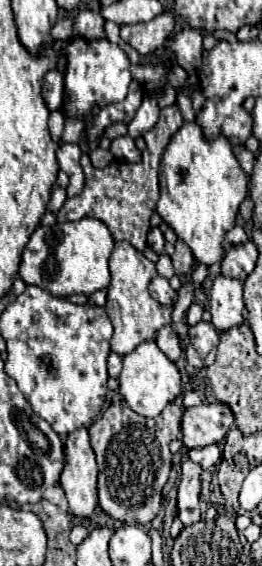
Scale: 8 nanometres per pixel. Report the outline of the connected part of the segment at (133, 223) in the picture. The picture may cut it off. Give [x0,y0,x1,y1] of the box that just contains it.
[57,105,183,251]

